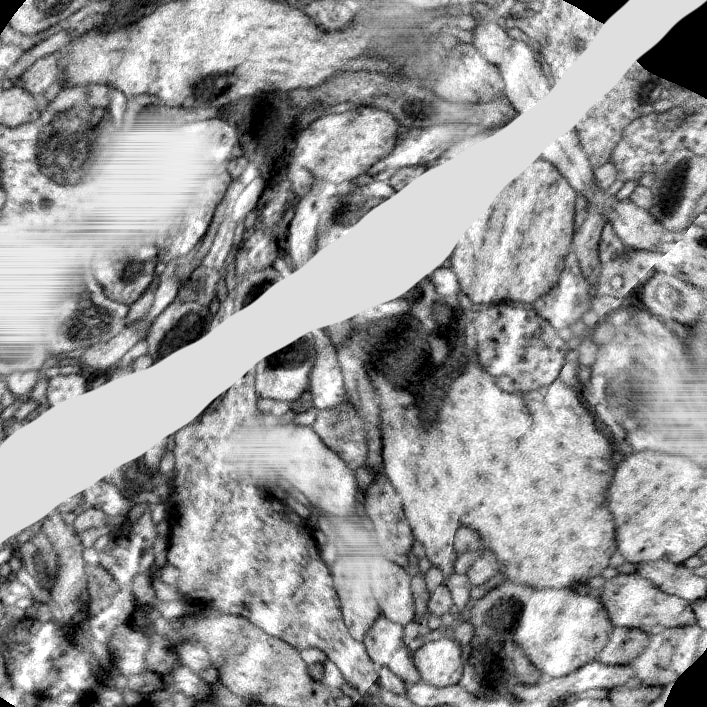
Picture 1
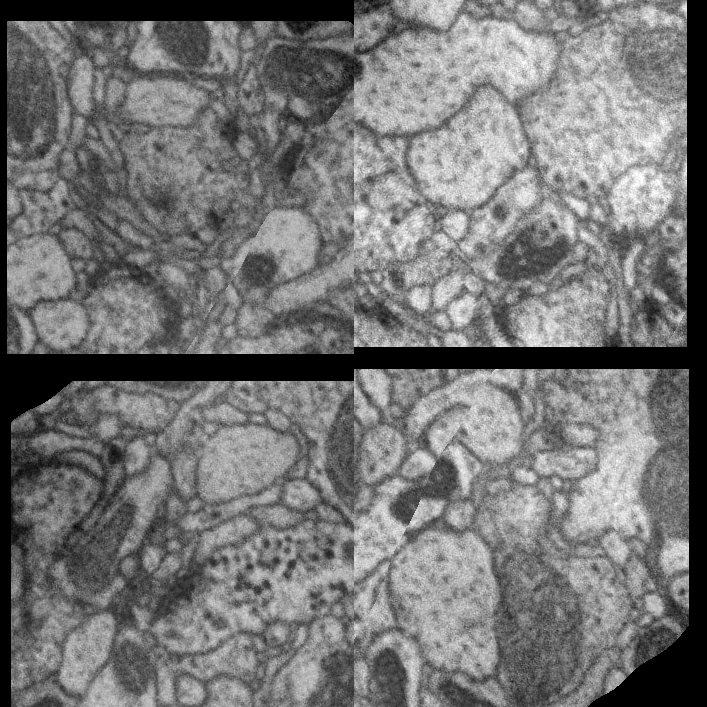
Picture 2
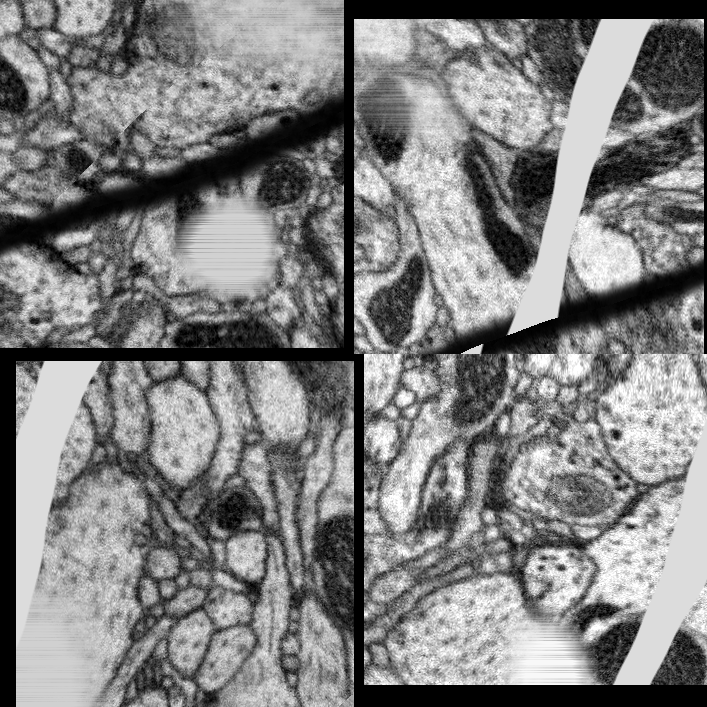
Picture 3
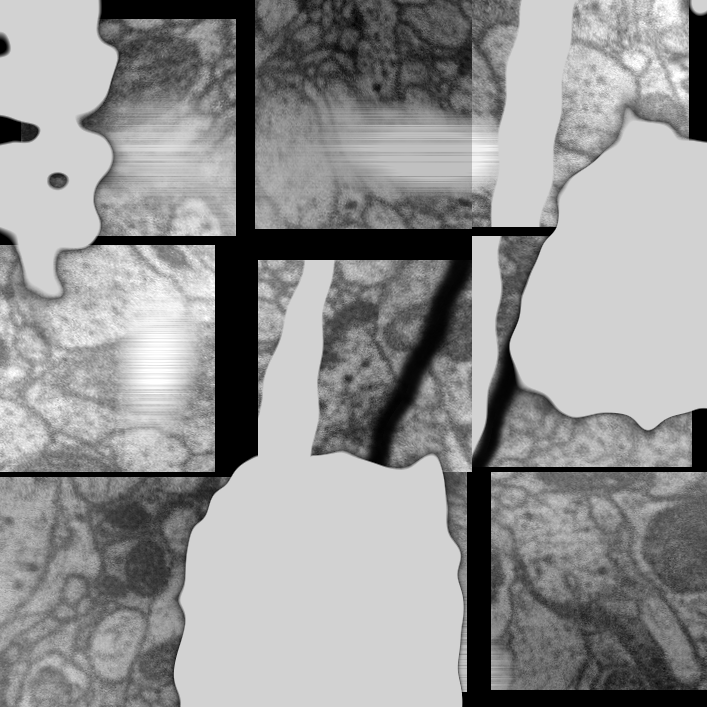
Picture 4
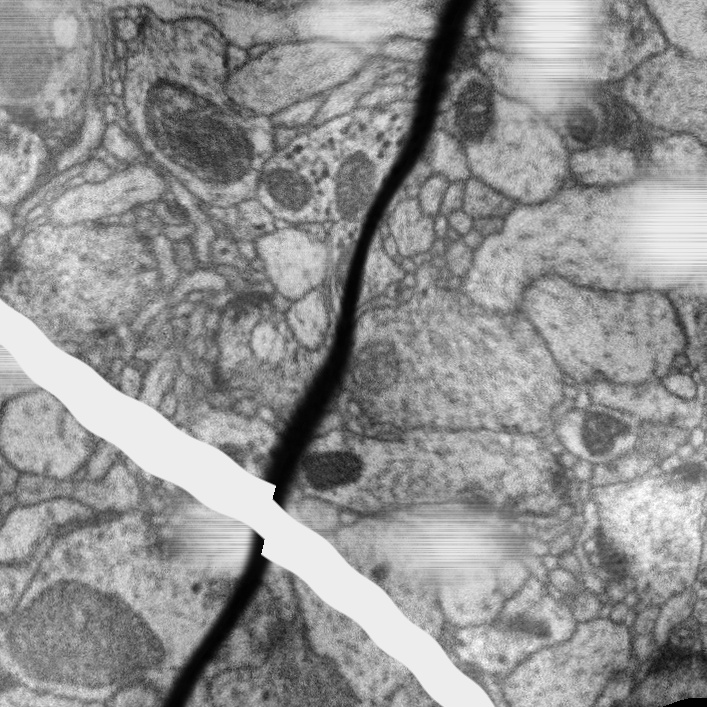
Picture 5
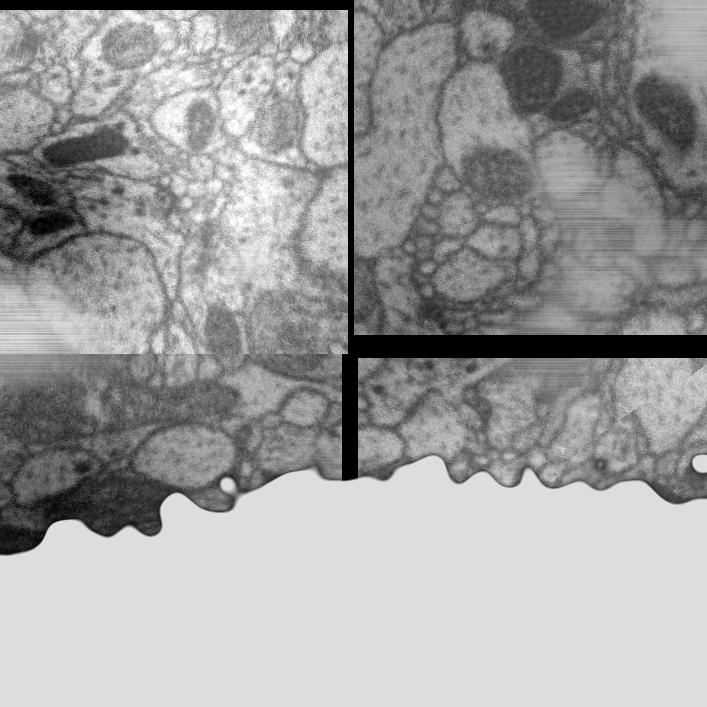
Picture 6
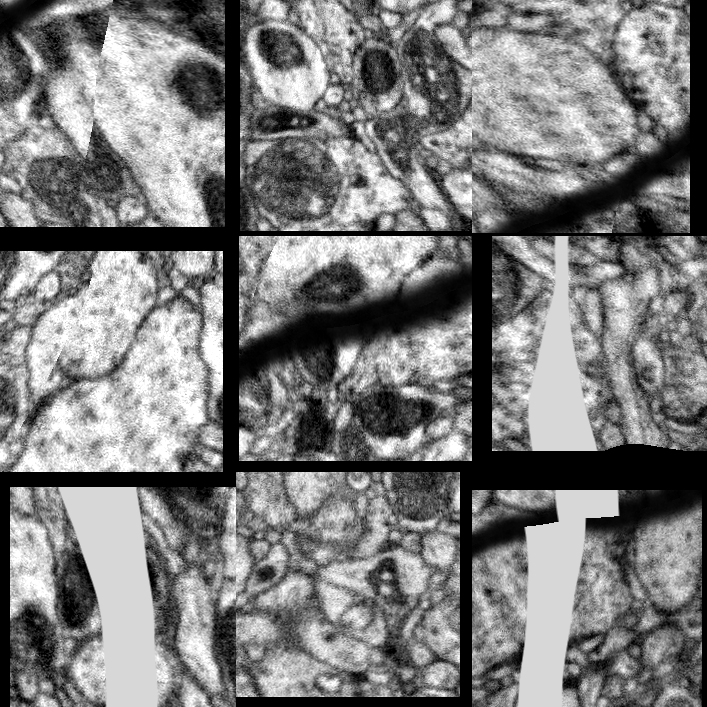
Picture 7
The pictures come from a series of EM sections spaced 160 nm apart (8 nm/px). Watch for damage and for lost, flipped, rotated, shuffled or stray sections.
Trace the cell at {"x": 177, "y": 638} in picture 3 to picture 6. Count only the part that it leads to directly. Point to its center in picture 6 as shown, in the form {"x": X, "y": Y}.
{"x": 458, "y": 219}

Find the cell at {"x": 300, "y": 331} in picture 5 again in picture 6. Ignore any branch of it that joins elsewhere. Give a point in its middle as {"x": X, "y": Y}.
{"x": 366, "y": 452}

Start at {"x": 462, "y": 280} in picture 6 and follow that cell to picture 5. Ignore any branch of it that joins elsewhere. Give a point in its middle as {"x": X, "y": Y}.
{"x": 412, "y": 232}

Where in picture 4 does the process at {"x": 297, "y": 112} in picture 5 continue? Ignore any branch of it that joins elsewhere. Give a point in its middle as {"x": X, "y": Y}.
{"x": 383, "y": 222}

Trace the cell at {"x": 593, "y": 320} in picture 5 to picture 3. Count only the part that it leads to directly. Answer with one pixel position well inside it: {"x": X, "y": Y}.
{"x": 661, "y": 418}

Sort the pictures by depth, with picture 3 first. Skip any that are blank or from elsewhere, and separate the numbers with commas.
3, 1, 7, 6, 4, 2, 5

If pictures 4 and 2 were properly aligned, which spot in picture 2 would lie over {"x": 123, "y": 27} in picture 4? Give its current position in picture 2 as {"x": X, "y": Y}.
{"x": 315, "y": 482}

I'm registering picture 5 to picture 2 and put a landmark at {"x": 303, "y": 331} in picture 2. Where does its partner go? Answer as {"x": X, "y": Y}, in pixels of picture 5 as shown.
{"x": 91, "y": 531}

